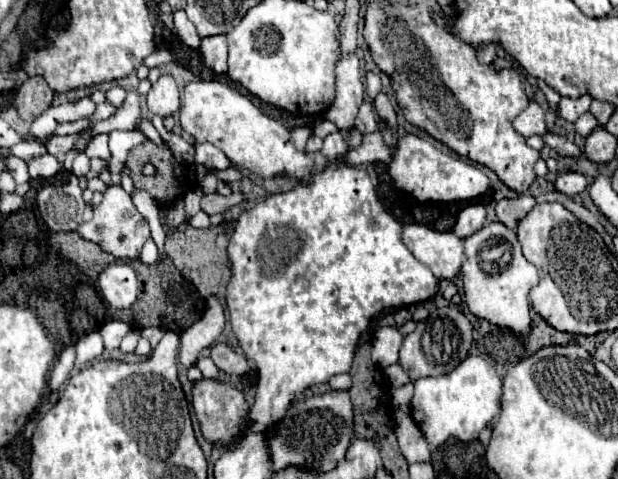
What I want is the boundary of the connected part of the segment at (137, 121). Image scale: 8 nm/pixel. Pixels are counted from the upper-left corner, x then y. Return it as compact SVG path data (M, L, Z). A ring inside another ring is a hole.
M129 94L125 98L125 102L117 108L117 112L113 116L109 116L107 120L95 122L93 124L93 134L97 132L113 132L113 130L131 130L131 128L141 128L141 132L145 132L145 136L155 142L161 144L161 136L159 132L153 128L153 124L149 120L145 120L141 116L141 106L139 106L139 96L137 94Z

